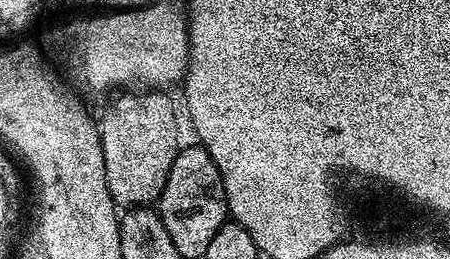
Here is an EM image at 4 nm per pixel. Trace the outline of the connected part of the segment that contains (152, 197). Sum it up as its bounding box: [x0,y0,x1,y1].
[102,92,179,208]

